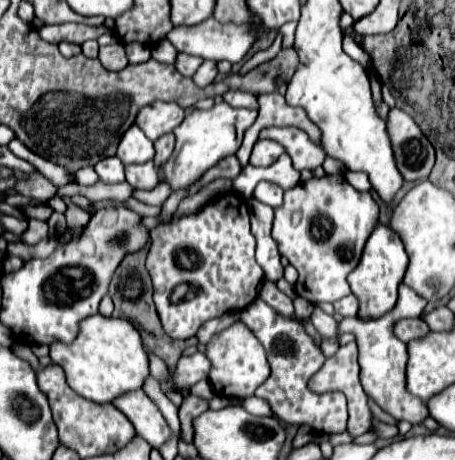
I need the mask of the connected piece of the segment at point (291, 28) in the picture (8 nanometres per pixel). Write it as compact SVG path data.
M287 22L279 28L279 32L283 36L282 48L293 47L295 31L297 28L297 22Z

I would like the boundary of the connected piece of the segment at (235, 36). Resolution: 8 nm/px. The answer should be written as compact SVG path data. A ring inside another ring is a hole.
M207 19L207 23L203 23L199 27L175 27L175 31L171 31L171 35L167 39L173 43L173 47L179 53L197 55L203 59L215 59L215 61L227 59L229 63L239 63L255 47L255 43L261 41L263 35L267 35L271 31L273 29L265 27L263 23L237 25L237 23L219 23L217 19Z

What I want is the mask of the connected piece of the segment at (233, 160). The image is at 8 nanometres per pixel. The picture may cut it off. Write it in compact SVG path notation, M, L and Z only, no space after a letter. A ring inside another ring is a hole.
M229 155L229 157L225 157L225 159L221 159L215 167L211 167L203 177L201 177L201 181L189 191L189 193L195 193L195 191L199 191L205 183L209 183L209 181L213 181L213 179L219 179L219 177L227 177L227 179L235 179L235 177L239 177L239 173L243 171L243 167L241 167L241 163L239 163L239 159L235 157L235 155Z

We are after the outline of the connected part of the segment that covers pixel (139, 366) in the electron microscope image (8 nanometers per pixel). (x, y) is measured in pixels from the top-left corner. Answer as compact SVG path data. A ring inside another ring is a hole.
M93 315L83 321L79 339L71 345L55 343L51 347L51 359L65 369L69 387L85 399L95 403L113 403L117 397L143 389L149 377L149 355L143 347L139 331L127 319Z

